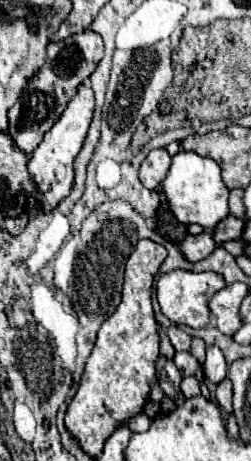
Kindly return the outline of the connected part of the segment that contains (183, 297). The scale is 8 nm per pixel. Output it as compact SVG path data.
M171 270L171 272L165 272L159 276L157 280L157 300L159 300L159 306L163 310L163 314L175 322L175 324L185 324L185 326L191 326L191 328L205 328L209 324L209 296L213 296L215 292L219 292L221 288L225 288L225 280L221 274L217 272L189 272L189 270Z

